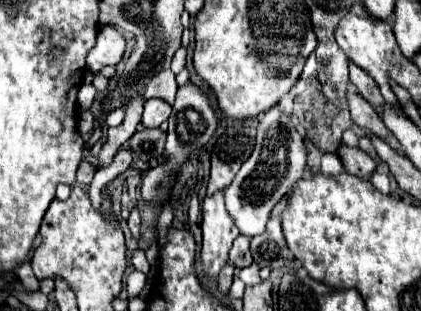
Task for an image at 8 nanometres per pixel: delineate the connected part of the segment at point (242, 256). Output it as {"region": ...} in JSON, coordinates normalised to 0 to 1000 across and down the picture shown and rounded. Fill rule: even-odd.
{"region":[[[565,759],[546,797],[546,842],[556,849],[556,862],[575,868],[584,855],[599,849],[599,823],[594,823],[594,765],[584,759]]]}

